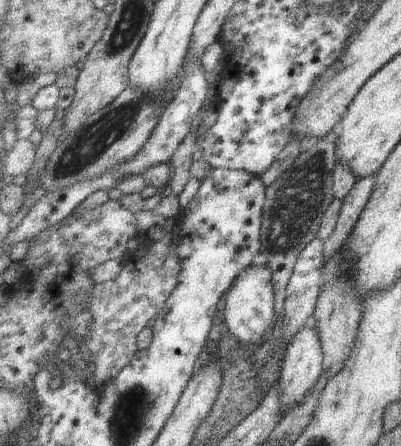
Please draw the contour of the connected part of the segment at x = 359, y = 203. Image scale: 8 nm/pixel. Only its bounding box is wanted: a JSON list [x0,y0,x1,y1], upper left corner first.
[325,174,377,264]

